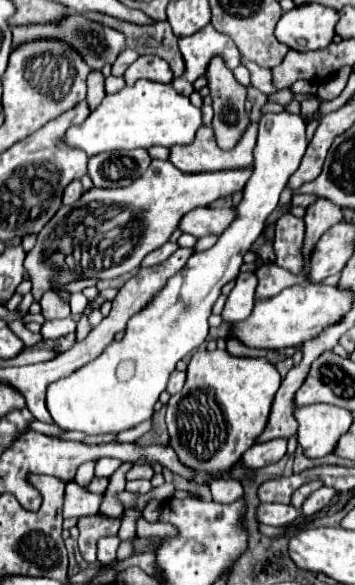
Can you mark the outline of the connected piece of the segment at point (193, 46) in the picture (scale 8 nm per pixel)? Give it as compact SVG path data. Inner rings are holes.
M212 23L208 27L202 27L196 35L190 37L180 37L180 51L184 55L186 61L186 73L182 77L176 77L172 81L172 87L176 91L180 91L180 95L192 95L192 81L196 81L198 77L204 75L208 61L214 55L222 55L226 65L236 69L240 65L240 51L234 47L232 39L228 39L228 35L216 31L212 27Z

